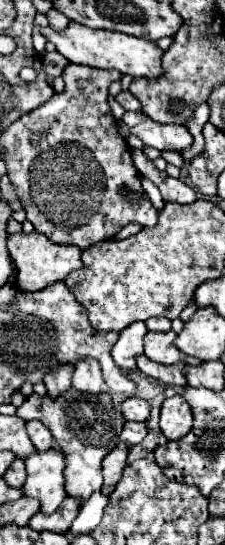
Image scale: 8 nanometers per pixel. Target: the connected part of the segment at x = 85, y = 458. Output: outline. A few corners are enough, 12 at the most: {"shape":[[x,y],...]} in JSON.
{"shape":[[109,392],[25,396],[67,456],[69,496],[101,490],[125,418]]}

